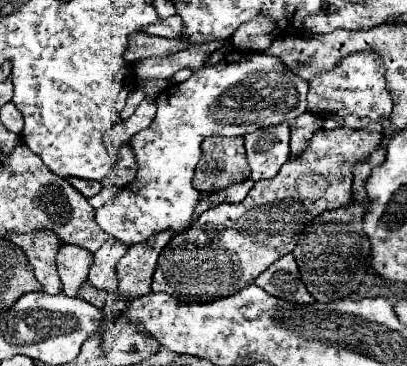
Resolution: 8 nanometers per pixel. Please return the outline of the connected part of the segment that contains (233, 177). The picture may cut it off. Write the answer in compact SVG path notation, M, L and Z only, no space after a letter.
M211 136L203 140L203 156L195 168L193 186L199 192L223 190L229 184L243 182L251 176L245 160L243 136L223 138Z

